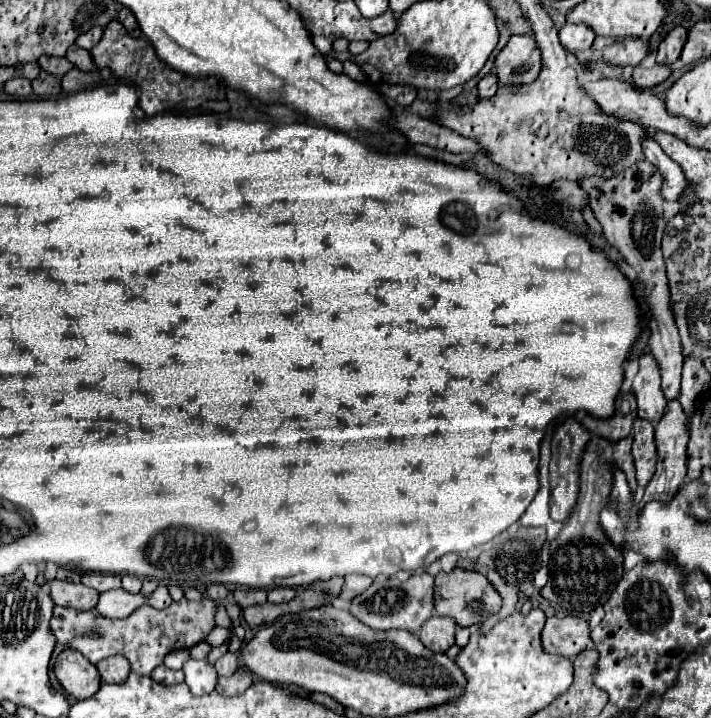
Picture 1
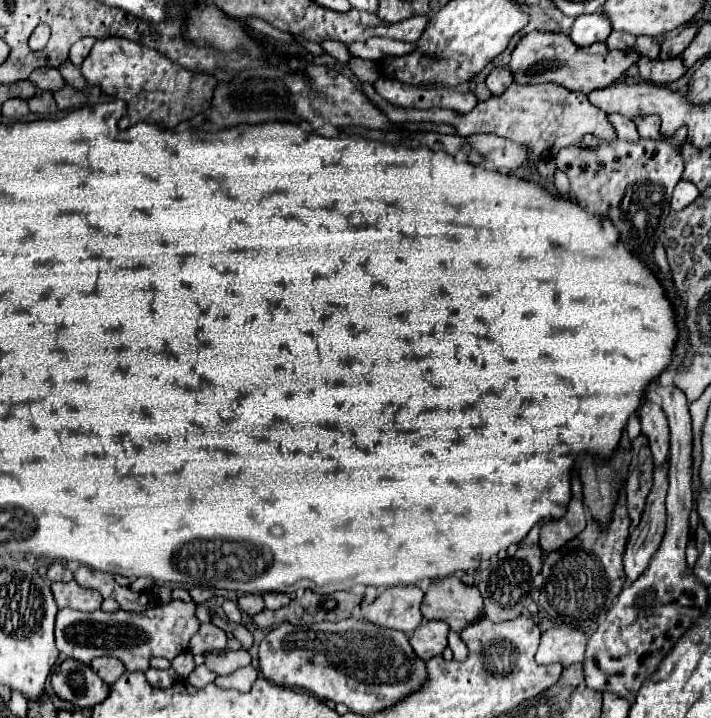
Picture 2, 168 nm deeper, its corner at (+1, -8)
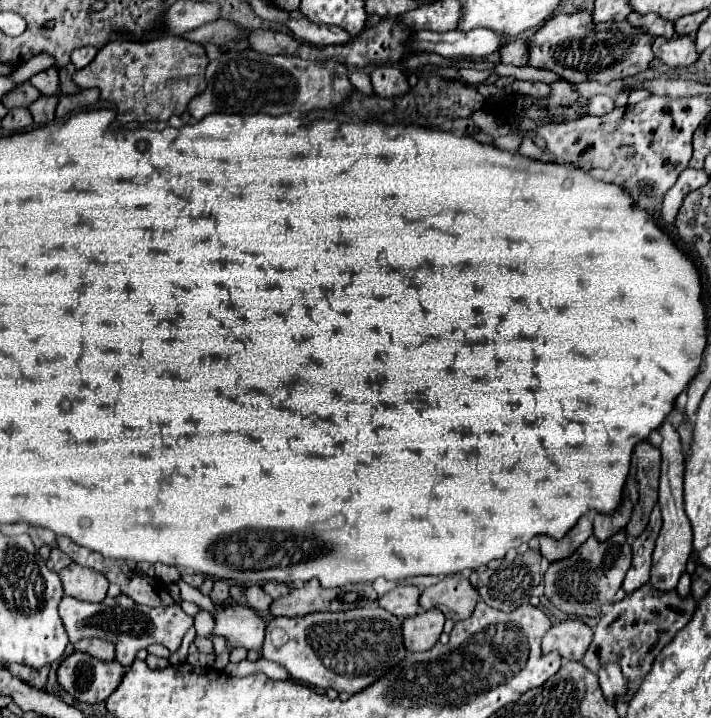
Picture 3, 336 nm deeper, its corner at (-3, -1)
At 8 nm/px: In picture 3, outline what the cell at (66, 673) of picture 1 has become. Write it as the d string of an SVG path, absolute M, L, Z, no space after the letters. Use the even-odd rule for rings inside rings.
M74 652L58 668L58 684L80 702L104 702L122 682L126 668L116 662L98 660L86 652Z

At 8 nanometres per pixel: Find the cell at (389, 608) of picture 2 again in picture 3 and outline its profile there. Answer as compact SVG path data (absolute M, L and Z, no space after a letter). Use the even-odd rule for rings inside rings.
M396 586L392 592L382 596L378 604L398 618L410 618L418 612L418 596L418 586Z

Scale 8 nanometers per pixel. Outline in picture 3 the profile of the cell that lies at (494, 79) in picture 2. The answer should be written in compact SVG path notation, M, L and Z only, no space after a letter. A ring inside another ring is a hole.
M510 40L502 50L502 64L514 64L514 66L526 66L528 64L528 44L524 40Z

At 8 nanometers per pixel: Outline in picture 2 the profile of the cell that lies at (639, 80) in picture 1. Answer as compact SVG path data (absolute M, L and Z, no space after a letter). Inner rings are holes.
M648 57L638 59L638 69L640 69L640 79L646 83L656 83L656 85L668 85L678 81L684 73L686 67L682 65L680 59L668 59L668 61L650 61Z

